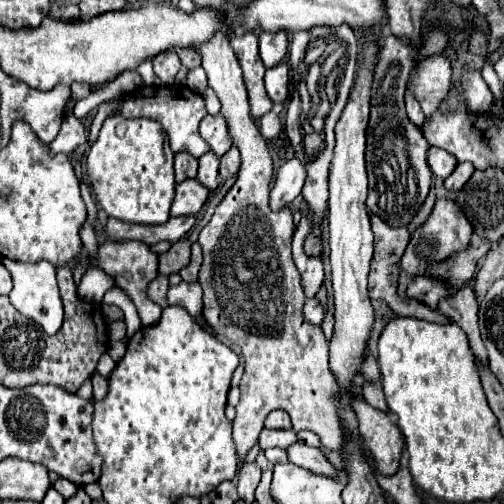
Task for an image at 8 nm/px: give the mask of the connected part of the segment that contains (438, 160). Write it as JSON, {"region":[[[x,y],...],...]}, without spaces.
{"region":[[[430,148],[428,150],[428,164],[430,164],[430,170],[438,176],[438,178],[448,178],[452,174],[452,170],[456,168],[458,160],[446,152],[446,150],[440,150],[440,148]]]}

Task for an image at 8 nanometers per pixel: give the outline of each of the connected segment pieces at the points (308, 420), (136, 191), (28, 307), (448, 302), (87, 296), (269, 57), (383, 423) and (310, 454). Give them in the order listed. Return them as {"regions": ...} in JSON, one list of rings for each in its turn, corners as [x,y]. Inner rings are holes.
{"regions":[[[[218,30],[212,40],[196,46],[202,56],[202,68],[208,74],[208,86],[214,88],[222,102],[222,114],[228,122],[228,130],[232,142],[240,148],[242,166],[238,172],[238,180],[226,198],[216,208],[212,220],[202,228],[198,244],[202,246],[204,262],[198,272],[198,282],[204,290],[204,310],[202,316],[216,334],[224,336],[228,342],[238,344],[242,358],[246,362],[244,376],[240,382],[240,404],[236,406],[234,420],[234,444],[240,460],[248,454],[248,450],[258,442],[258,434],[264,428],[264,418],[272,410],[286,410],[290,414],[292,426],[296,432],[310,430],[314,432],[322,446],[328,450],[342,450],[346,442],[344,422],[338,418],[338,384],[328,366],[328,344],[320,326],[312,326],[302,318],[302,306],[306,296],[300,288],[300,274],[292,262],[290,240],[294,232],[292,212],[290,208],[280,210],[278,214],[270,212],[270,180],[272,180],[272,158],[266,148],[266,142],[254,122],[250,118],[248,94],[242,78],[242,68],[238,58],[228,42],[228,32]]],[[[120,114],[104,120],[98,140],[86,156],[86,174],[92,186],[92,192],[104,212],[112,218],[130,222],[130,224],[164,224],[170,218],[170,206],[174,200],[174,152],[168,146],[164,128],[150,118],[124,118]]],[[[3,257],[2,264],[9,270],[13,280],[13,288],[9,294],[10,304],[20,314],[24,314],[30,320],[34,320],[36,324],[40,324],[46,334],[54,336],[62,326],[62,304],[60,304],[60,294],[58,294],[58,286],[56,286],[56,268],[46,260],[26,263]]],[[[472,286],[462,288],[456,296],[442,298],[438,304],[438,310],[466,332],[470,350],[476,354],[476,358],[482,362],[488,362],[486,348],[484,348],[480,332],[478,332],[478,302],[476,302]]],[[[90,268],[84,276],[84,280],[80,280],[78,284],[78,296],[86,302],[94,302],[94,304],[100,304],[102,302],[102,296],[106,294],[106,290],[110,290],[114,284],[112,284],[112,278],[110,276],[104,276],[104,272],[100,272],[98,268]]],[[[260,32],[260,56],[266,68],[280,64],[288,52],[286,32]]],[[[360,396],[352,400],[352,408],[358,418],[360,436],[366,448],[372,452],[376,468],[386,476],[394,474],[400,466],[398,462],[404,450],[404,438],[400,428],[392,422],[390,414],[372,408]]],[[[296,442],[286,451],[288,462],[292,462],[296,466],[302,466],[302,468],[308,468],[308,470],[320,472],[320,474],[338,476],[338,472],[332,468],[332,464],[328,464],[328,460],[324,460],[324,454],[320,452],[320,448]]]]}

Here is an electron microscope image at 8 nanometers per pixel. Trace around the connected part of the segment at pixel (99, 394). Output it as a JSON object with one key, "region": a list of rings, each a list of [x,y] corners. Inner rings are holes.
{"region":[[[94,372],[91,380],[93,386],[93,397],[97,400],[103,399],[108,392],[107,380],[100,376],[97,372]]]}

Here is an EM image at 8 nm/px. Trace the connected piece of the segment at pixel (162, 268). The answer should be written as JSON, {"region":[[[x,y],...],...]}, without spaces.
{"region":[[[182,238],[172,244],[172,248],[164,254],[158,254],[158,272],[164,276],[170,276],[174,272],[180,272],[180,268],[188,266],[190,262],[190,240]]]}

